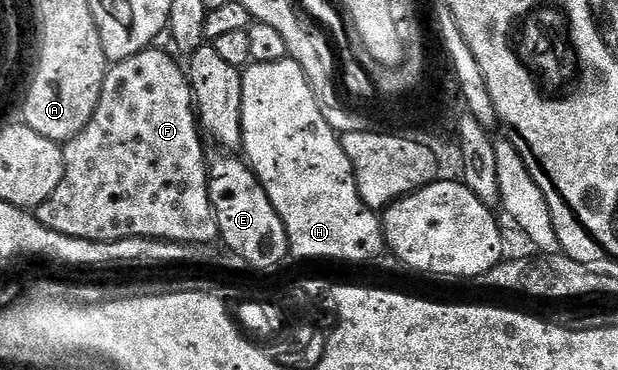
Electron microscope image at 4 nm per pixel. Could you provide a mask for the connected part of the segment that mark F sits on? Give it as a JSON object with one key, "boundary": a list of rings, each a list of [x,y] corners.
{"boundary":[[[151,47],[140,51],[136,55],[132,55],[128,59],[123,61],[115,61],[106,70],[106,78],[102,84],[102,90],[100,91],[100,99],[96,103],[96,111],[92,115],[92,119],[88,123],[88,127],[84,127],[84,131],[80,131],[80,135],[76,135],[71,141],[65,142],[63,148],[63,179],[59,183],[59,186],[55,190],[50,192],[50,196],[43,202],[41,206],[36,209],[36,216],[40,223],[44,223],[44,227],[48,227],[52,231],[56,231],[60,235],[72,235],[76,239],[88,239],[89,241],[119,241],[120,239],[152,239],[153,241],[175,241],[181,245],[208,245],[219,240],[218,235],[218,224],[214,218],[214,208],[210,202],[210,196],[208,195],[208,183],[210,182],[210,175],[208,172],[208,156],[202,150],[202,141],[204,142],[203,134],[200,132],[200,126],[198,124],[198,114],[194,107],[194,92],[190,89],[190,78],[188,76],[187,70],[182,69],[165,53],[164,50],[158,49],[159,47]]]}

